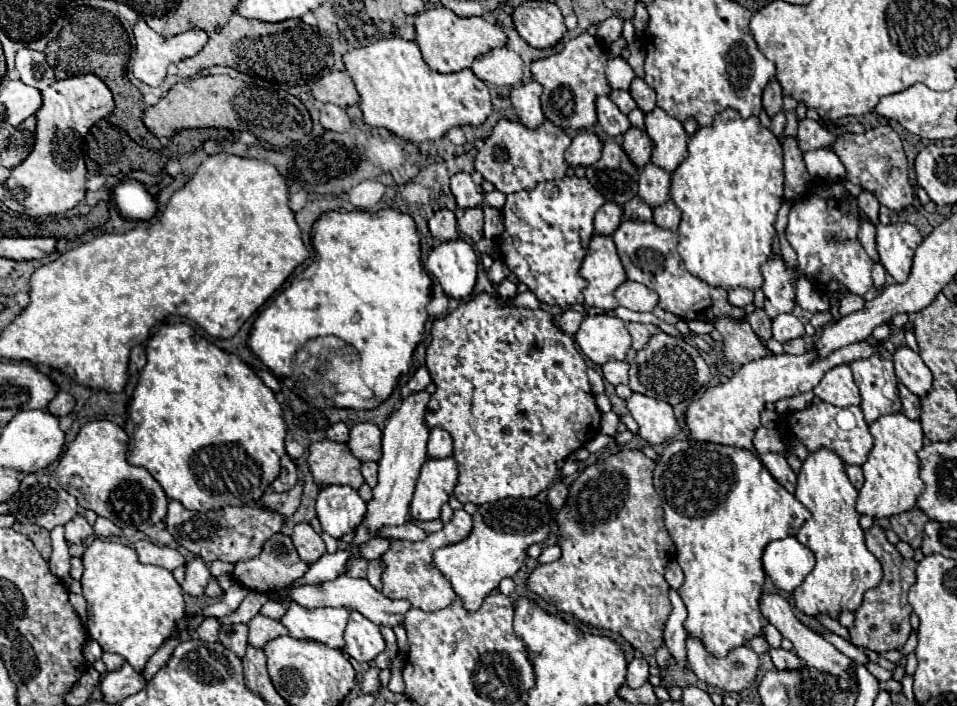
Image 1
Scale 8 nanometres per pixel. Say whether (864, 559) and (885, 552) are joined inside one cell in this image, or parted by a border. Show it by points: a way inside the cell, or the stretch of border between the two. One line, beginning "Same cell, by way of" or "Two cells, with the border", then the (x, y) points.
Two cells, with the border (854, 612), (862, 605), (864, 594), (868, 590), (878, 587), (884, 575), (884, 570), (882, 570), (879, 560), (867, 549), (864, 531)

